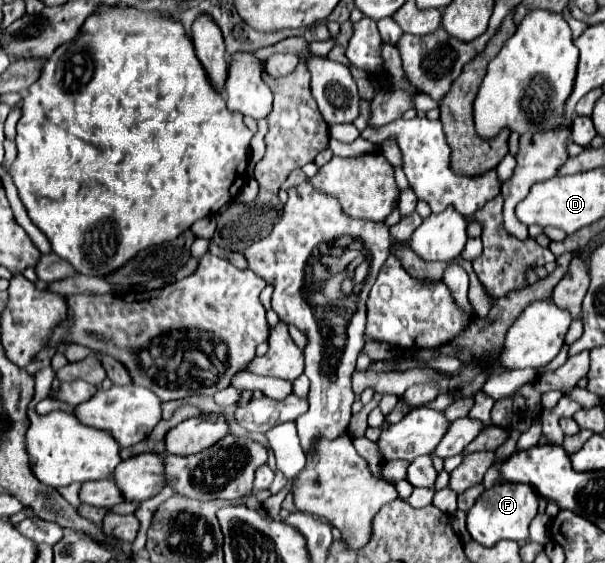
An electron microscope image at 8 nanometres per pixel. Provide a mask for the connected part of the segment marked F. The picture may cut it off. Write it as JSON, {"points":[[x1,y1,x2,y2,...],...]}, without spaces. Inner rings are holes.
{"points":[[495,483,491,489,483,491,475,507,467,513,467,531,477,543,483,543,483,547,493,547,499,539,521,543,529,537,529,523,537,515,537,503,539,497,535,489,525,483]]}

